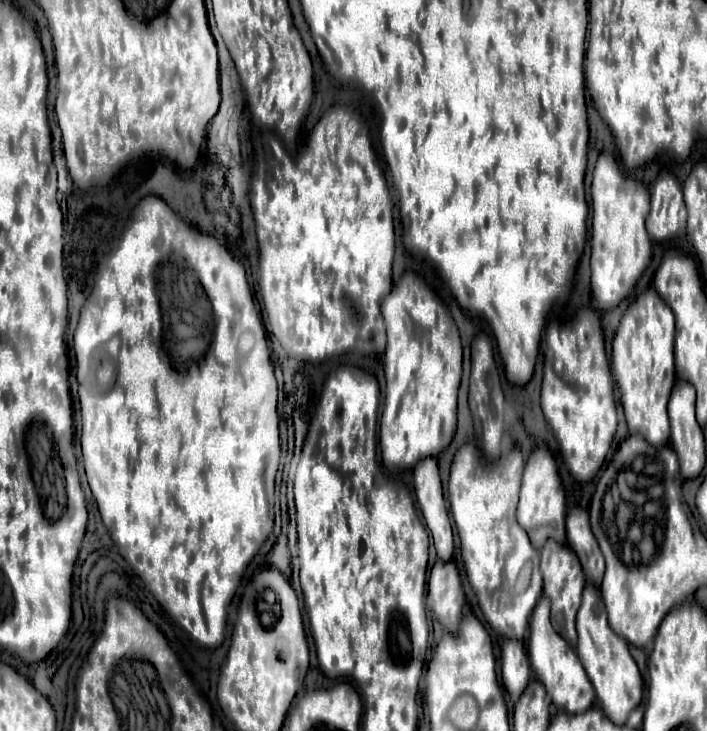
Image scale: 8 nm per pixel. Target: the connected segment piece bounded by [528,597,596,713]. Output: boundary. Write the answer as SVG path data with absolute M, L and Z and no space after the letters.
M542 597L532 613L530 619L530 639L528 639L528 657L532 663L532 669L536 677L544 683L550 699L554 705L560 705L568 713L582 713L590 709L590 705L596 703L596 693L594 687L584 671L584 665L580 663L576 649L560 637L550 621L550 599Z

